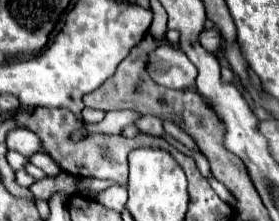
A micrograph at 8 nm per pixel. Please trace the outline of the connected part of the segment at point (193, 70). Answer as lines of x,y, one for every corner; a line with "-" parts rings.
161,43
149,55
147,71
159,85
169,89
195,87
195,79
197,79
197,67
179,47
169,43

